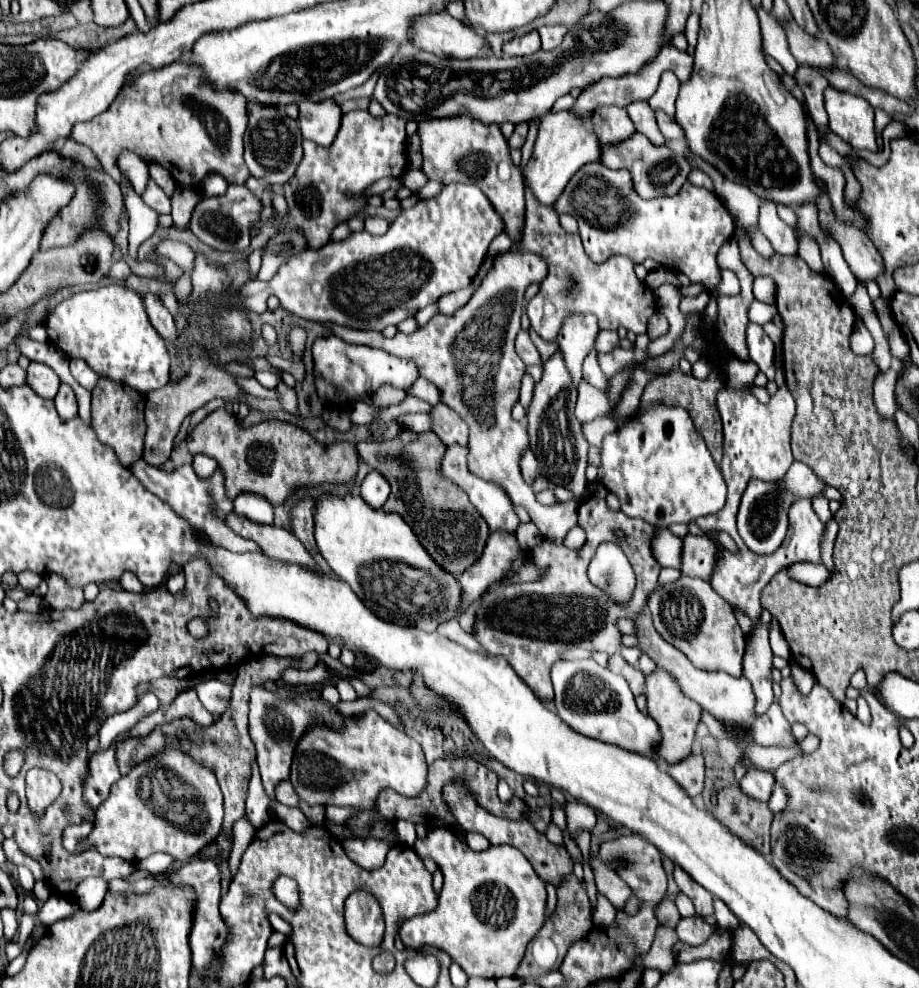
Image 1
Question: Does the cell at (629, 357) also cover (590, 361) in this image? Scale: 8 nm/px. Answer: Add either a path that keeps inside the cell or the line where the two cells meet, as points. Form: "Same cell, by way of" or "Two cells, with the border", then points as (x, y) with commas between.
Two cells, with the border (597, 354), (599, 366), (601, 367), (603, 374), (607, 378), (608, 386)

